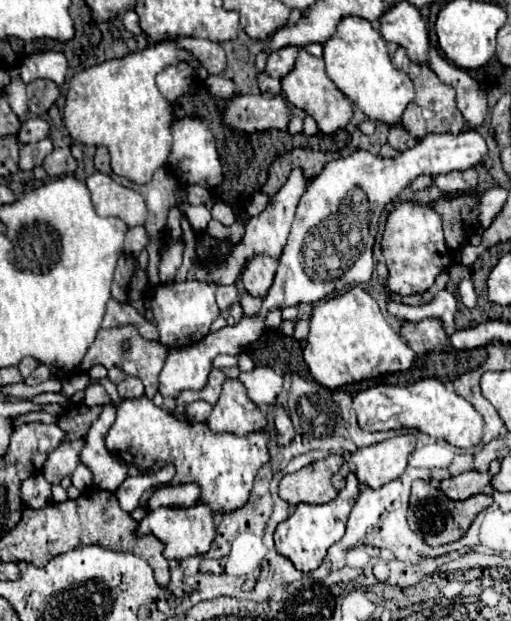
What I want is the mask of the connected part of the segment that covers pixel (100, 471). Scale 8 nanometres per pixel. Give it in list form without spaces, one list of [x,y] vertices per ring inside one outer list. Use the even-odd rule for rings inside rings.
[[[104,405],[104,411],[90,427],[84,437],[84,449],[80,463],[92,471],[92,483],[104,491],[116,491],[128,477],[128,467],[122,459],[114,456],[105,446],[104,436],[116,419],[116,407]]]

